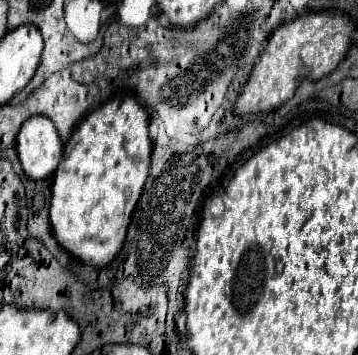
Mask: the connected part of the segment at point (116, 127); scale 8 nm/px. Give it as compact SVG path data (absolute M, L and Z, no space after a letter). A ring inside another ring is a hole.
M136 97L108 99L76 127L64 161L54 173L50 201L52 233L70 255L92 267L106 267L114 261L146 183L150 153L148 113Z

